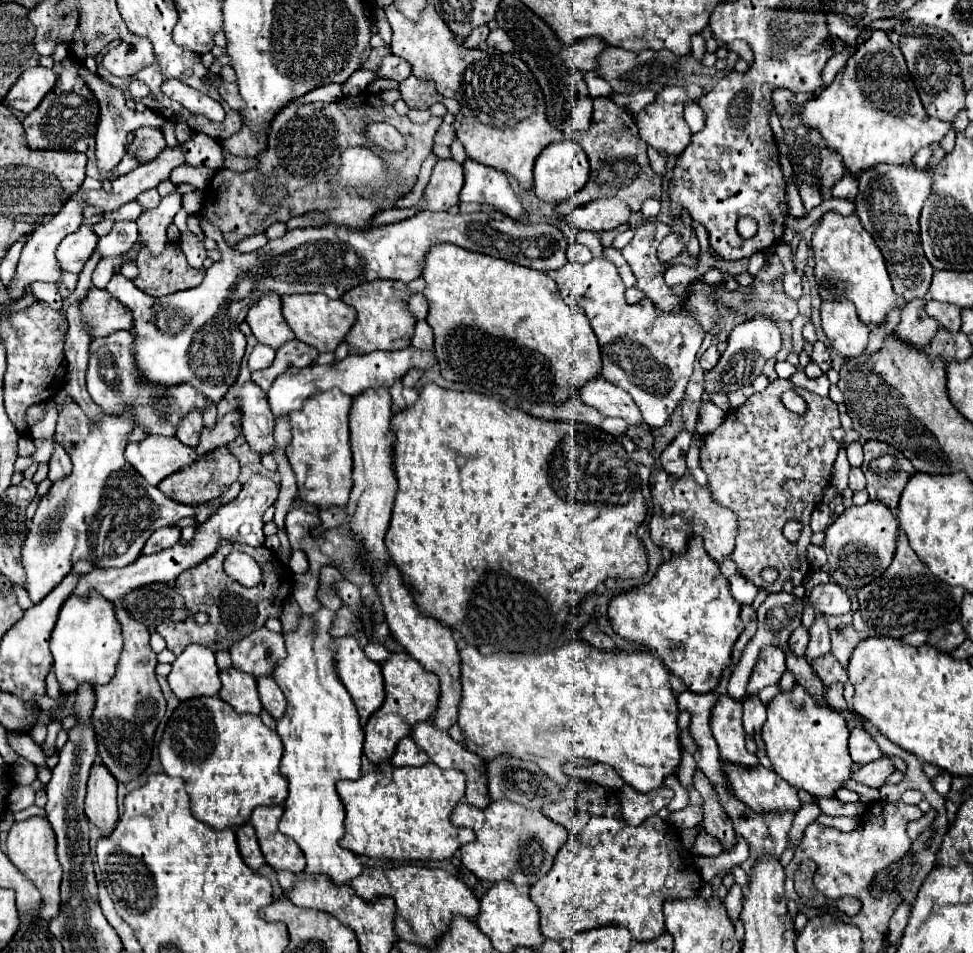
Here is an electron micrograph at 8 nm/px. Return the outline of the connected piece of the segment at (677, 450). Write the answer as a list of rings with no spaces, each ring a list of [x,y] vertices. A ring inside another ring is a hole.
[[[682,430],[672,444],[666,446],[666,450],[660,454],[660,466],[672,474],[672,476],[684,476],[686,474],[686,452],[690,448],[692,434],[688,430]]]

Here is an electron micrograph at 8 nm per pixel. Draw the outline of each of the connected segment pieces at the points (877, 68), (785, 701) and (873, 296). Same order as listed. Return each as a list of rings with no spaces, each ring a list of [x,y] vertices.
[[[874,32],[862,44],[862,48],[858,48],[850,56],[848,64],[836,74],[834,82],[826,86],[818,96],[804,102],[800,118],[804,120],[806,126],[816,128],[822,134],[828,148],[838,150],[842,154],[846,170],[850,170],[854,176],[880,162],[908,164],[920,148],[930,146],[932,142],[940,142],[946,136],[946,132],[952,128],[950,122],[942,122],[926,114],[926,110],[922,108],[922,100],[910,80],[904,56],[898,46],[894,46],[892,50],[892,42],[886,36],[886,32]]]
[[[798,682],[792,690],[780,690],[768,704],[762,740],[774,772],[794,788],[810,792],[814,798],[834,796],[834,792],[850,778],[852,758],[848,754],[848,738],[850,728],[846,718],[810,696]]]
[[[826,212],[814,232],[812,250],[816,260],[814,276],[822,300],[830,300],[832,296],[854,302],[864,324],[882,324],[894,306],[902,308],[906,304],[902,296],[892,290],[882,252],[874,244],[874,238],[862,228],[856,214],[842,216],[838,212]]]

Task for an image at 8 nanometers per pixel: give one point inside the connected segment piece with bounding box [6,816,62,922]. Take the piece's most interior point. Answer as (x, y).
(30, 845)

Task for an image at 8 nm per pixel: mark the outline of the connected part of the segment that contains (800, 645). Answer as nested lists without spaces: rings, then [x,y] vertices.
[[[804,626],[796,628],[796,632],[790,636],[788,640],[788,646],[784,648],[784,652],[792,652],[794,656],[802,658],[804,652],[806,652],[806,644],[808,644],[808,630]]]

